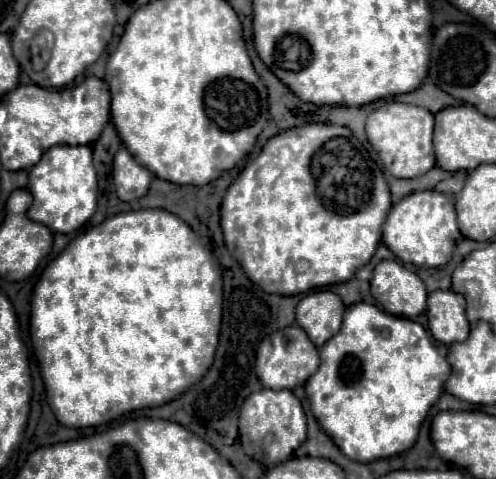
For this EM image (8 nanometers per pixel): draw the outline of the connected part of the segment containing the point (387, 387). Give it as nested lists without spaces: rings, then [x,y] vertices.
[[[355,303],[347,307],[339,333],[319,349],[319,357],[321,365],[315,379],[309,377],[305,383],[311,411],[339,451],[359,463],[371,463],[411,449],[423,419],[443,393],[445,377],[449,377],[449,361],[437,353],[429,333],[419,323],[385,313],[371,303]]]

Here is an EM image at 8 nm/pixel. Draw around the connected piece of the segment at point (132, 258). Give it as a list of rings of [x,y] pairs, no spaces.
[[[139,209],[129,213],[117,213],[107,217],[101,225],[89,227],[79,233],[59,257],[55,257],[39,277],[31,301],[30,337],[33,351],[41,369],[41,377],[47,391],[49,407],[53,409],[57,421],[65,427],[95,427],[117,419],[129,411],[157,407],[173,401],[185,389],[199,383],[199,379],[209,371],[213,363],[213,355],[219,343],[219,325],[221,325],[221,267],[213,253],[199,241],[195,231],[177,215],[165,209]]]

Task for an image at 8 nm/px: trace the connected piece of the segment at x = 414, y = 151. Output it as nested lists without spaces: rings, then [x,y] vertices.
[[[391,101],[375,109],[365,123],[367,139],[381,157],[385,169],[399,179],[413,179],[435,167],[433,157],[433,113],[425,107]]]

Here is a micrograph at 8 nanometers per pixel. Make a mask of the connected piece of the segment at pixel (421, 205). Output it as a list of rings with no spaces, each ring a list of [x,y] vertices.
[[[415,191],[391,207],[383,225],[383,243],[403,261],[417,267],[441,267],[451,259],[455,241],[461,237],[453,195],[439,191]]]

